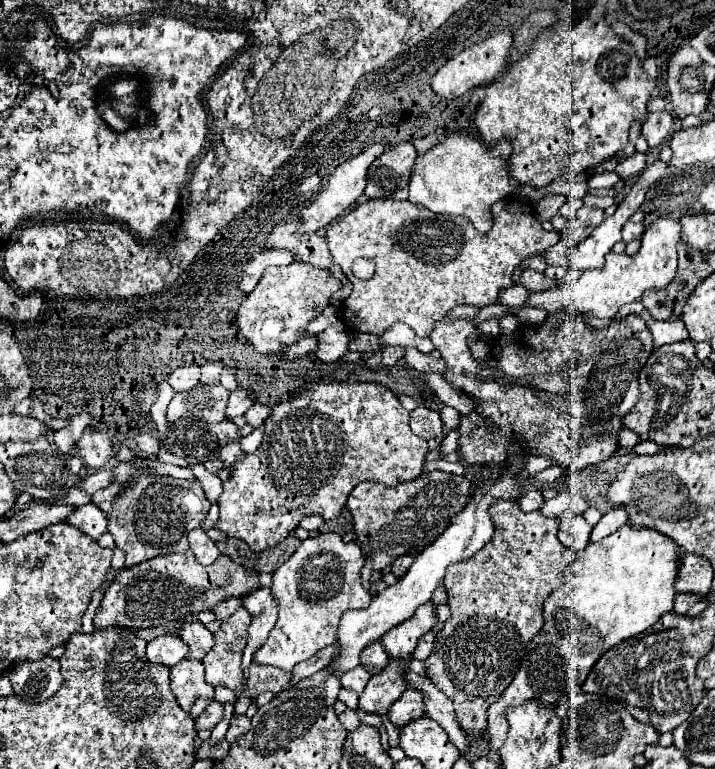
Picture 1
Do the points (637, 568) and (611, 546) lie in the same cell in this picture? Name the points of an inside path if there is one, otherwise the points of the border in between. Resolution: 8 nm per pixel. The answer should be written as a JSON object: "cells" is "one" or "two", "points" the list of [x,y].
{"cells":"one","points":[[620,563]]}

